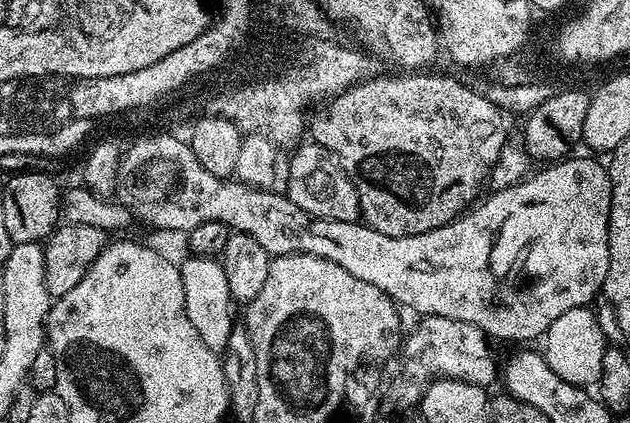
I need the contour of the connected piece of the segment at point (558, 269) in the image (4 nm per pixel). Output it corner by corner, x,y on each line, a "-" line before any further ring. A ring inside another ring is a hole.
146,133
130,148
127,146
120,161
118,183
114,186
117,202
123,203
135,220
143,219
162,231
189,233
196,229
196,225
204,225
204,221
220,221
234,231
256,237
271,257
307,255
332,261
332,265
348,269
352,277
376,285
376,289
383,291
395,304
419,311
419,316
435,315
452,321
468,321
491,340
507,339
510,343
518,343
514,345
525,344
522,343
525,339
534,339
537,335
538,338
545,336
560,313
593,304
594,294
602,291
606,280
610,260
610,172
594,159
567,157
551,162
543,166
546,167
543,171
535,170
516,185
490,193
486,200
483,198
477,206
451,223
424,233
388,237
361,221
349,223
310,215
281,190
259,189
220,179
200,165
185,138
177,139
166,134

